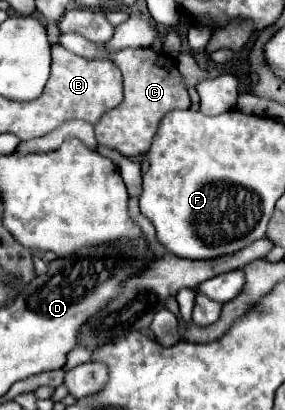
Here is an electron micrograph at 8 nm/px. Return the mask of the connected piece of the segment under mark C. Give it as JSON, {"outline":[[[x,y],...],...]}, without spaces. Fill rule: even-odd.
{"outline":[[[68,32],[58,36],[58,44],[84,56],[84,58],[108,58],[112,60],[124,74],[124,100],[116,108],[104,112],[100,122],[96,124],[96,140],[102,146],[118,150],[128,158],[138,158],[148,152],[152,136],[158,128],[158,122],[172,110],[188,110],[190,96],[182,82],[182,74],[178,72],[176,60],[166,54],[154,52],[152,48],[124,48],[120,52],[108,54],[104,44],[94,44],[76,32]]]}

